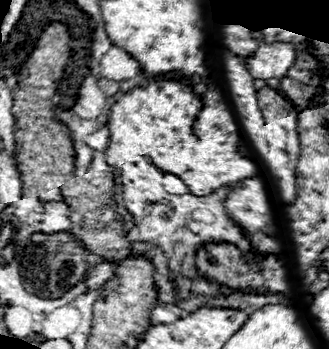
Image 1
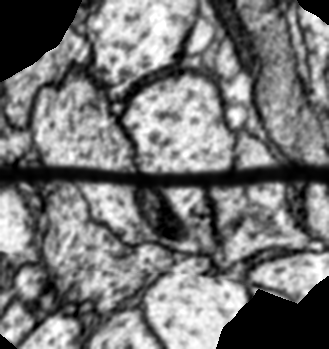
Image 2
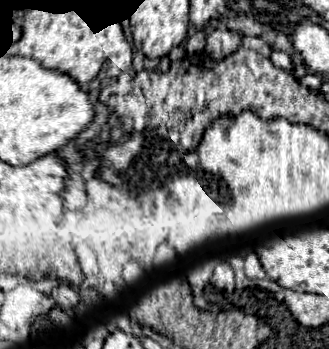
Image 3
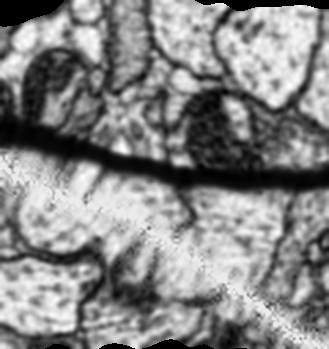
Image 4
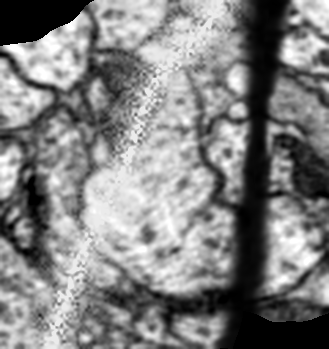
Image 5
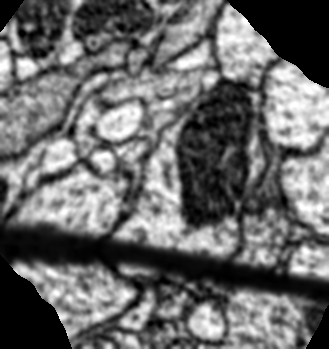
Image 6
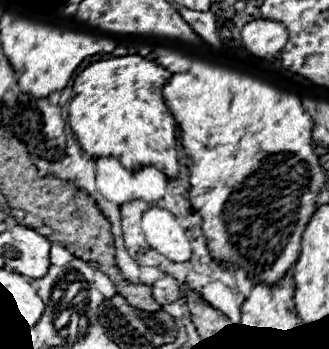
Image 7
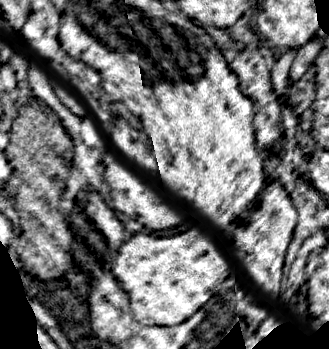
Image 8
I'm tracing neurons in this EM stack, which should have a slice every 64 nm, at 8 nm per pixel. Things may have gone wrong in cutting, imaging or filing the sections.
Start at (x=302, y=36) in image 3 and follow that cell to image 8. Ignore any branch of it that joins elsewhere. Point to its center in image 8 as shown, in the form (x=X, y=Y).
(x=325, y=169)

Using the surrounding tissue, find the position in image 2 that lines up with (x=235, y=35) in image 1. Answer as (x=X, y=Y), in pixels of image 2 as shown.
(x=14, y=88)

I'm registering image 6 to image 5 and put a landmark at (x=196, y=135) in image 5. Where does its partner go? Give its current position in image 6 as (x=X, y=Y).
(x=138, y=198)

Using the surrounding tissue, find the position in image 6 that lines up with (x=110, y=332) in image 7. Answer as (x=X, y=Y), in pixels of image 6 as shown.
(x=96, y=4)

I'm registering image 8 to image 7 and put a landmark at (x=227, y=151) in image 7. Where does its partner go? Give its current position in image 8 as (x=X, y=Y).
(x=176, y=139)

